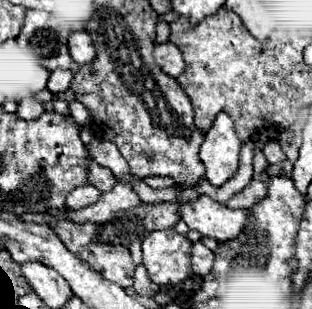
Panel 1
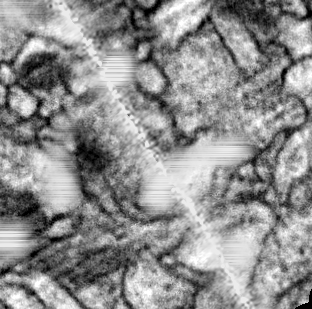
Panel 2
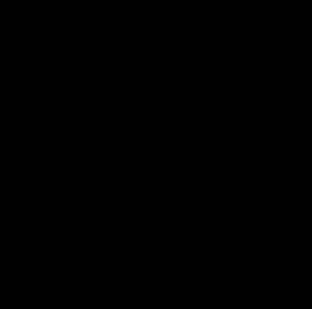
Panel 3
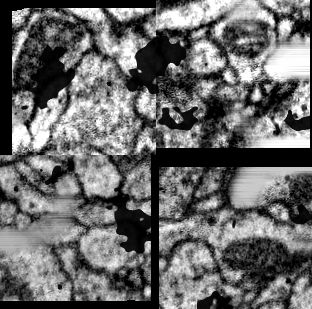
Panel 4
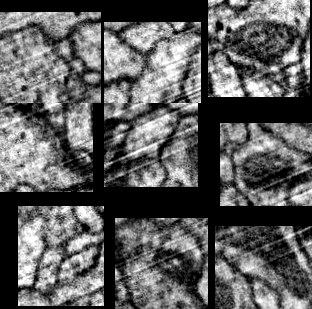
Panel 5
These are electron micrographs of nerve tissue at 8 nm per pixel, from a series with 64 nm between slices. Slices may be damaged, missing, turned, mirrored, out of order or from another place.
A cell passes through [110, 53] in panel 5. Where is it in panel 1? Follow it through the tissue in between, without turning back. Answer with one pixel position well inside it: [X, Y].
[205, 216]

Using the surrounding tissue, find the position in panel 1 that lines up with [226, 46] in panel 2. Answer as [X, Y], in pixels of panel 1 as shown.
[245, 26]

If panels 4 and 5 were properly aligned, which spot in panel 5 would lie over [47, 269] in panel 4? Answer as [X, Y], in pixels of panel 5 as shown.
[156, 70]

